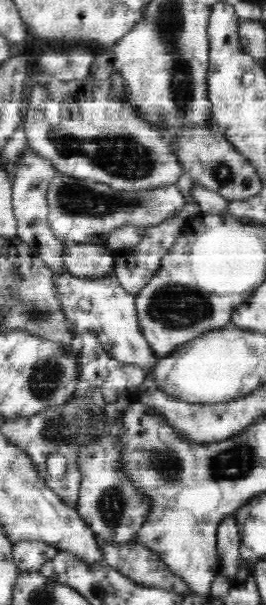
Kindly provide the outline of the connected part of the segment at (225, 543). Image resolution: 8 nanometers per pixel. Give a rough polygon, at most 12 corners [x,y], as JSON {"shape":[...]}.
{"shape":[[234,514],[217,530],[219,572],[238,572],[242,528]]}

